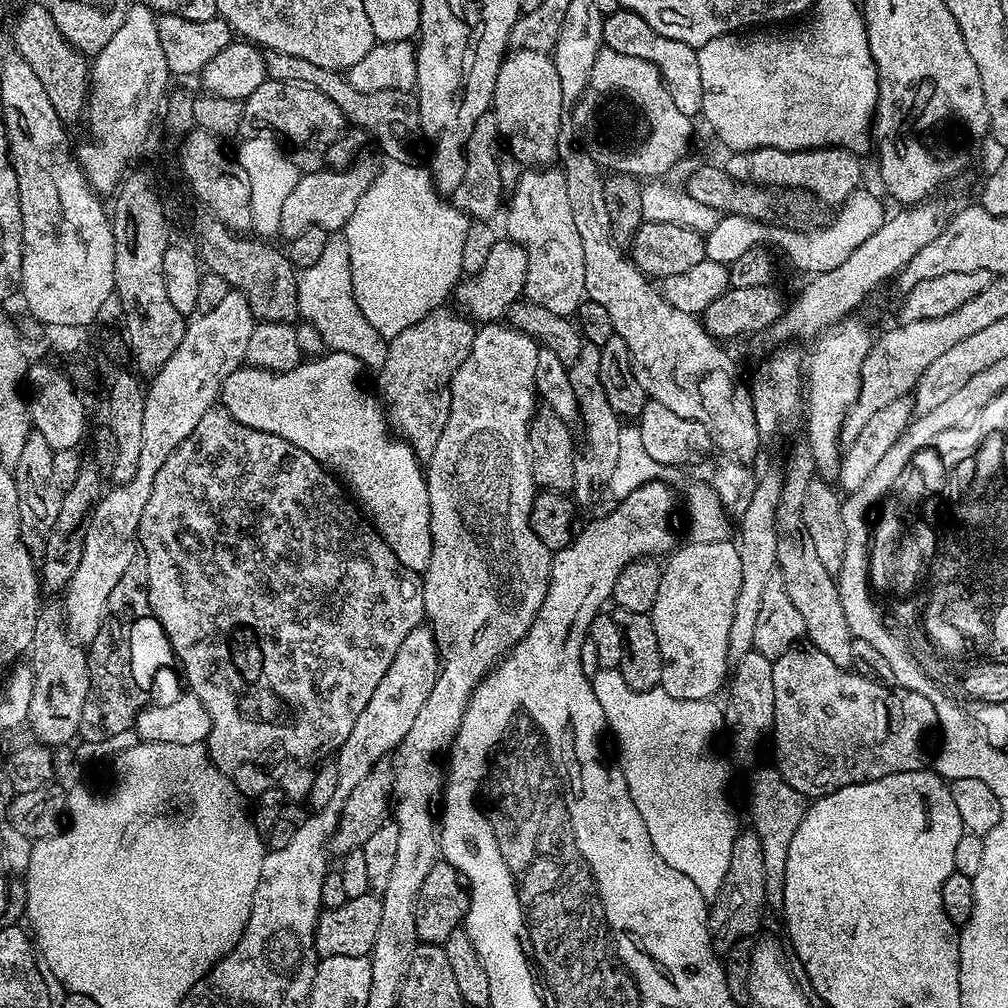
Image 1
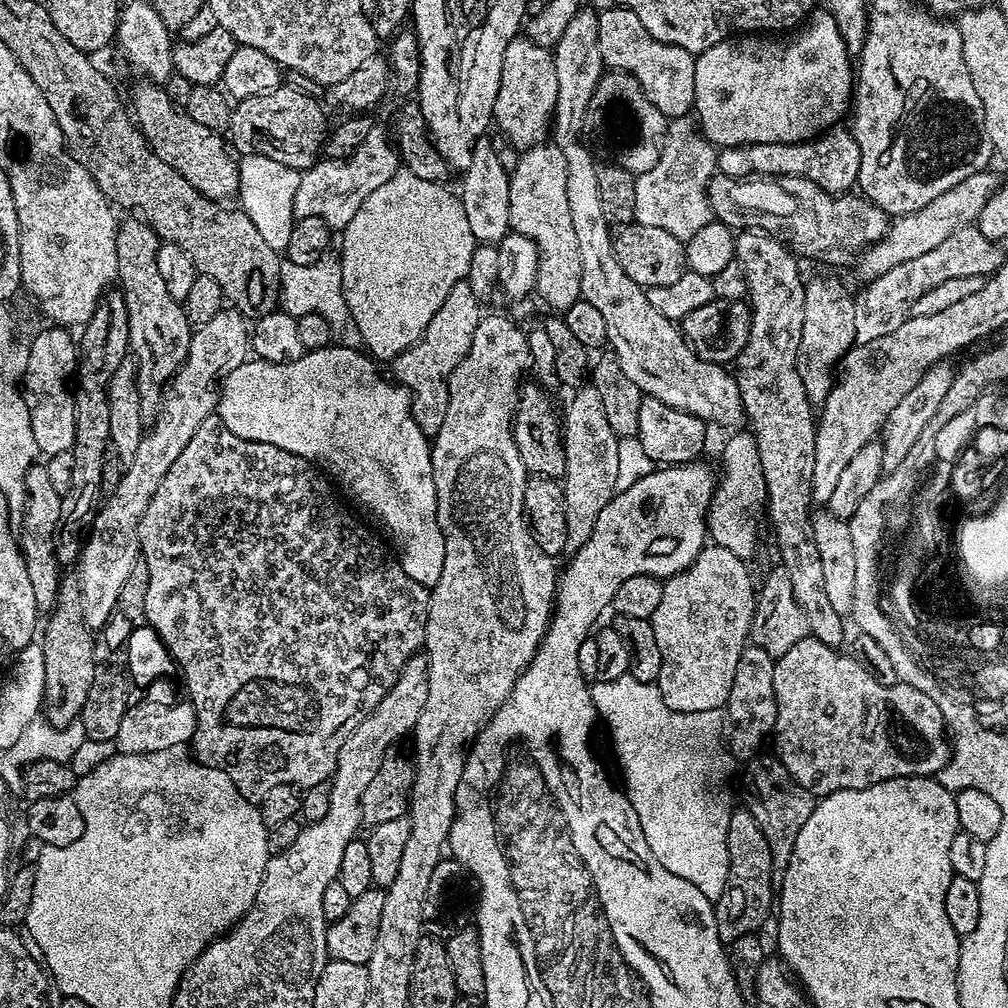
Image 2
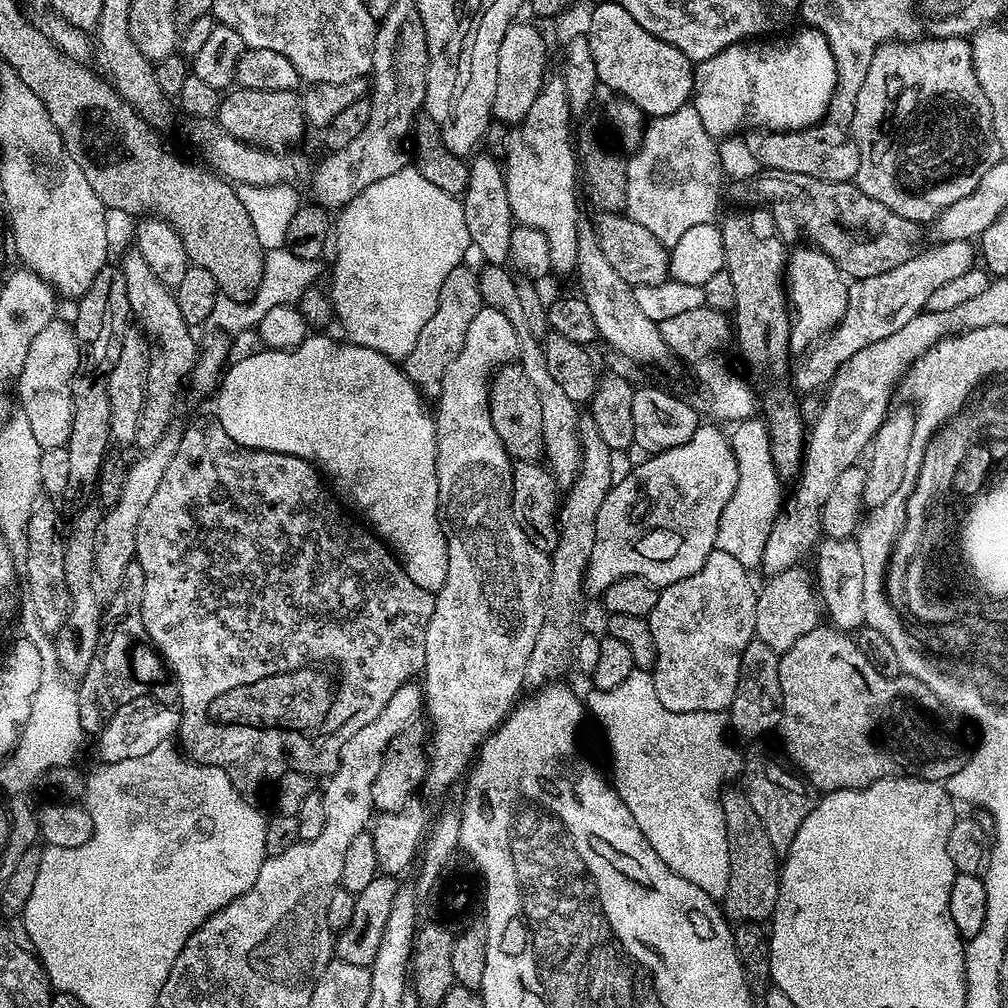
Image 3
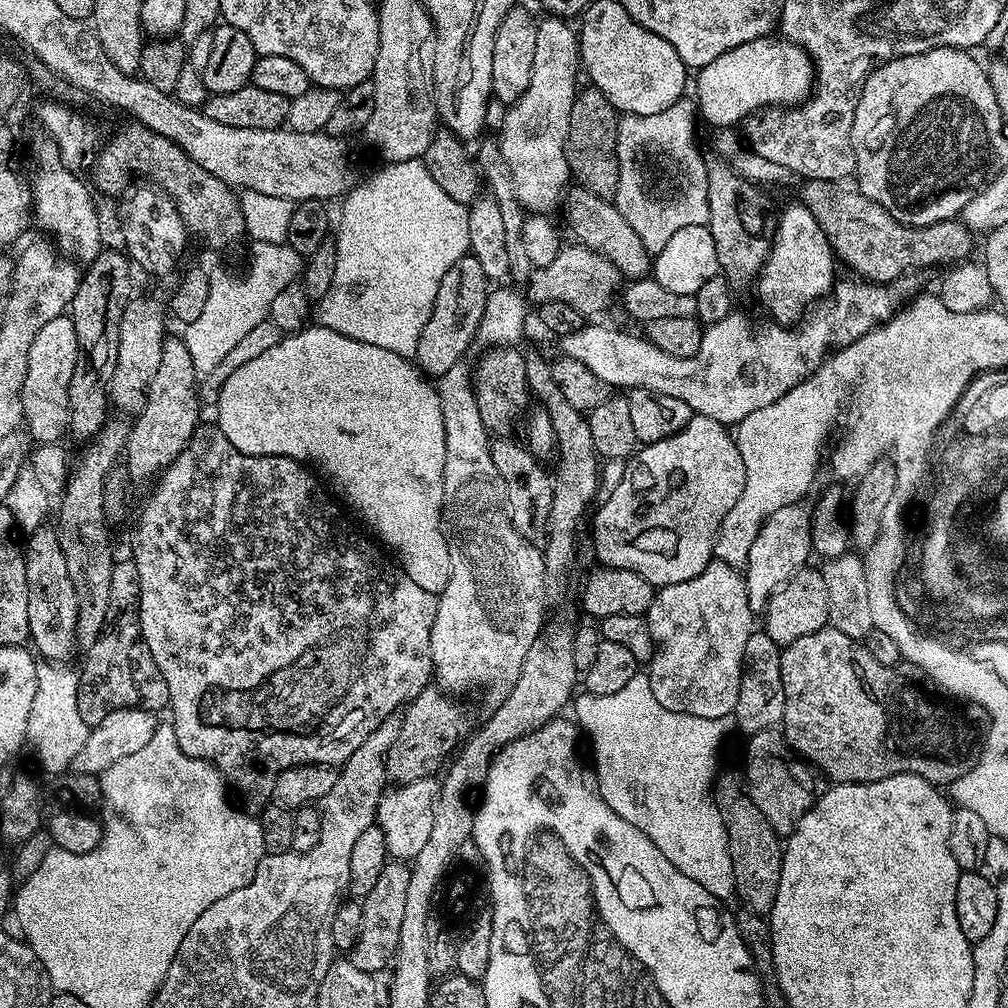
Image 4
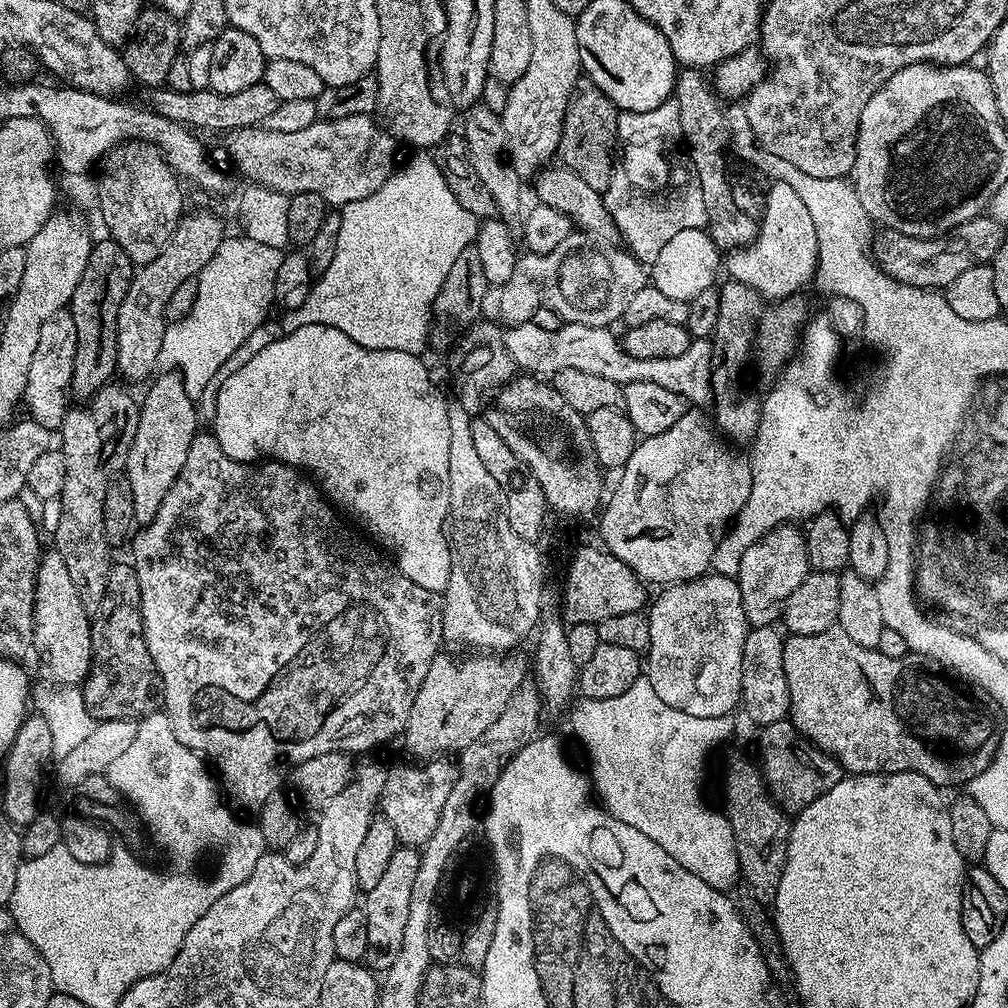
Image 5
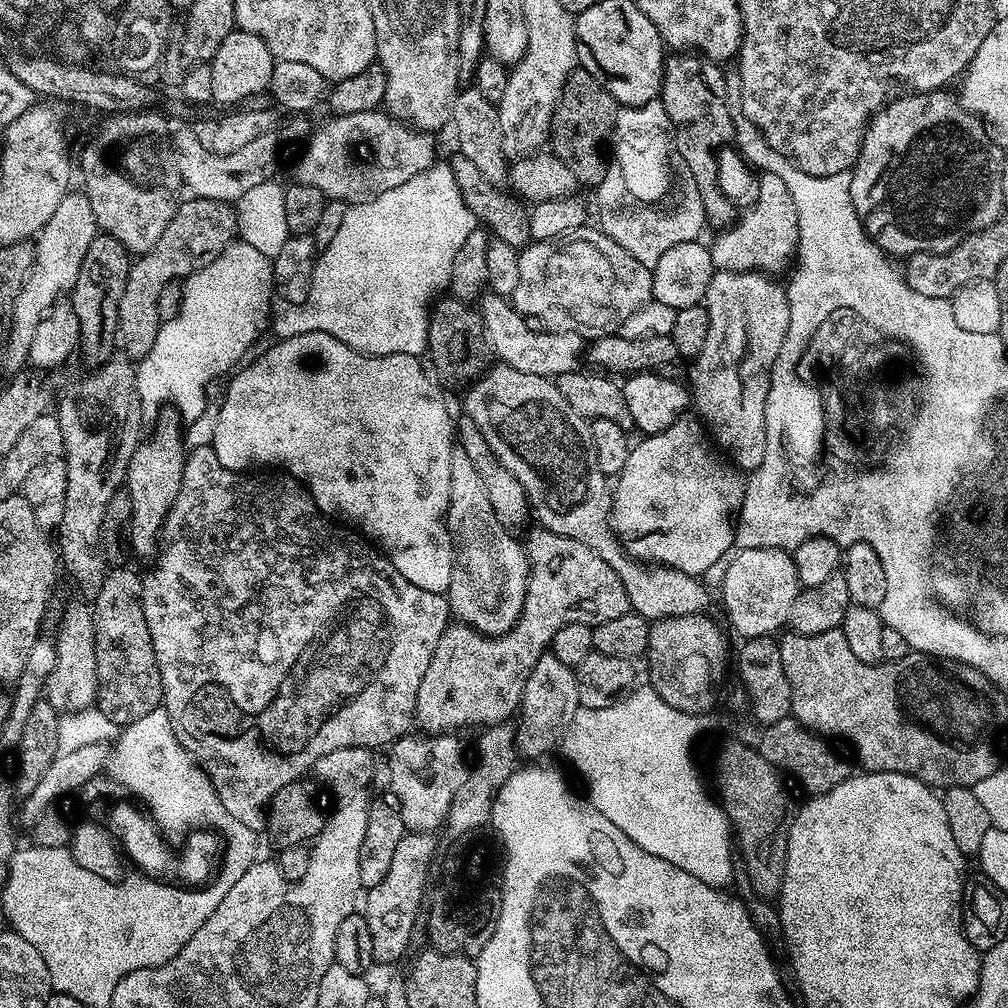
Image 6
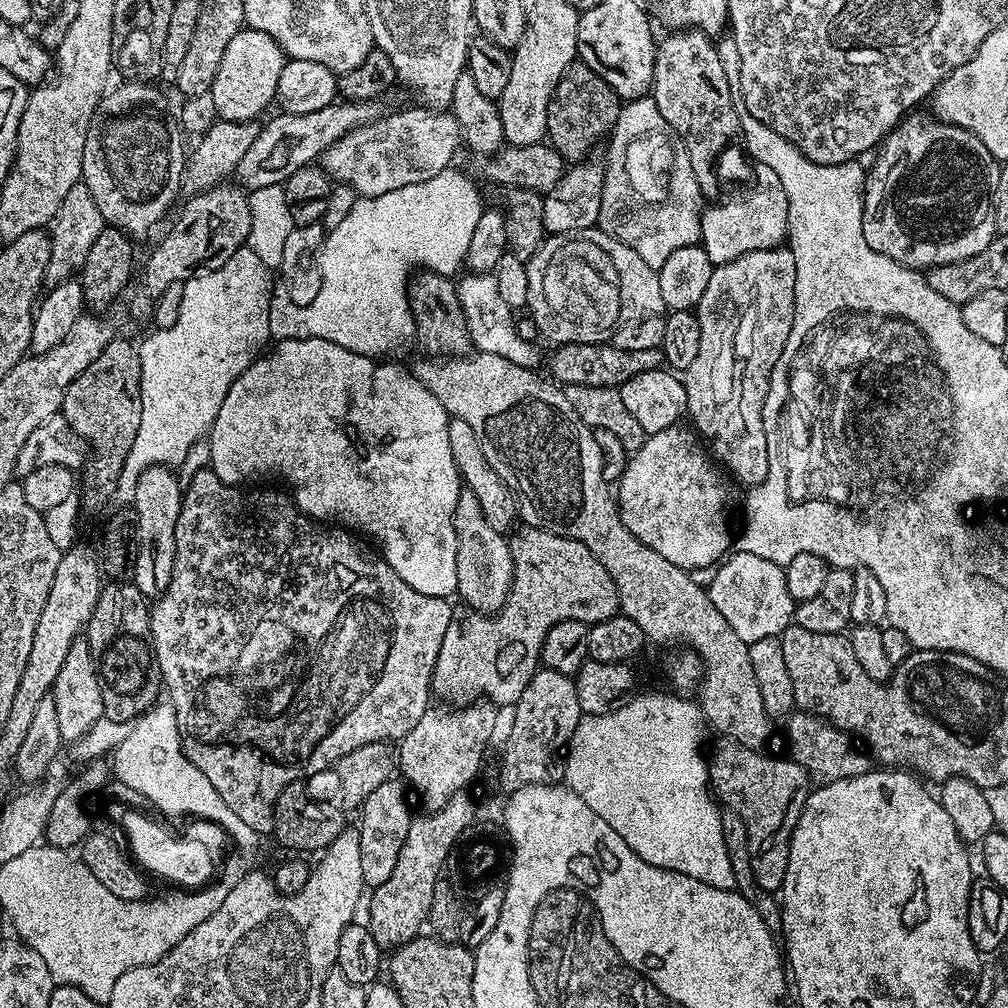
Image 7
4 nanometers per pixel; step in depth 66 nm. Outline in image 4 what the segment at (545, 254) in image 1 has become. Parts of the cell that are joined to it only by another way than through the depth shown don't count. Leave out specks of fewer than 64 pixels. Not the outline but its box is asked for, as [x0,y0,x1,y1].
[498,15,581,214]

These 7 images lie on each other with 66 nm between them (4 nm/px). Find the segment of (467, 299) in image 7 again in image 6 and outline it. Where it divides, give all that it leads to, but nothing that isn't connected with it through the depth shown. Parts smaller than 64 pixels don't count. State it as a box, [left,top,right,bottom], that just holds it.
[478,294,586,378]

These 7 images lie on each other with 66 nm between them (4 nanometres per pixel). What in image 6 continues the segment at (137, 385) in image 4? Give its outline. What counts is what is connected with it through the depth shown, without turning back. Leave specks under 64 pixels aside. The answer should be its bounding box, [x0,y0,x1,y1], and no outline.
[118,198,237,358]

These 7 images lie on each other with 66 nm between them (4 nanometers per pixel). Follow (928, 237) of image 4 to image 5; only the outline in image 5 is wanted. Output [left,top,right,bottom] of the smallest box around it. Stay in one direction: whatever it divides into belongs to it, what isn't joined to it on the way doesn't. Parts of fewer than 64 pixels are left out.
[870,215,1006,290]

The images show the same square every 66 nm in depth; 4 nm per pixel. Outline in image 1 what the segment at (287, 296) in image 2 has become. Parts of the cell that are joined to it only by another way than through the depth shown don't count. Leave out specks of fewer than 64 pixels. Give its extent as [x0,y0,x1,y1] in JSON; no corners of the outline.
[296,235,388,370]

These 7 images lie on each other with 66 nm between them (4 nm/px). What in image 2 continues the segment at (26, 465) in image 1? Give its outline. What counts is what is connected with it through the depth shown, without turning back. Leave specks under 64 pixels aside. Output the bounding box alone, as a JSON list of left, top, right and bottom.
[18,462,62,614]

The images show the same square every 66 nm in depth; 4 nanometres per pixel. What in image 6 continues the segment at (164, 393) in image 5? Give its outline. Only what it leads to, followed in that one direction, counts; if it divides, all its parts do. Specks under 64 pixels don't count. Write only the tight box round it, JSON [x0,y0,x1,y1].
[126,411,186,558]

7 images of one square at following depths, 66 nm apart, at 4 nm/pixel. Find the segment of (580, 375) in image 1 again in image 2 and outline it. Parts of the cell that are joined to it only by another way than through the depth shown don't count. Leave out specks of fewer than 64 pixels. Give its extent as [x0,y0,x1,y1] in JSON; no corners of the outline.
[562,385,619,553]

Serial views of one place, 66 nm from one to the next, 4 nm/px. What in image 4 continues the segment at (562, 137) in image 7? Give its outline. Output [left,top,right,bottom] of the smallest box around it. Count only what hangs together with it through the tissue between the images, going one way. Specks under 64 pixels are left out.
[564,86,620,198]

